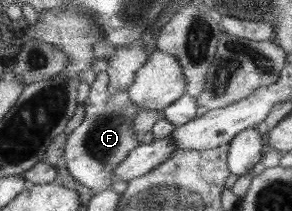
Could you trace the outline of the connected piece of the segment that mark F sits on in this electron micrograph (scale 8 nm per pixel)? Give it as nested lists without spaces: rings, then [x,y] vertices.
[[[107,72],[98,73],[83,104],[85,106],[84,120],[65,139],[62,154],[65,167],[78,185],[94,192],[111,188],[110,186],[116,182],[113,170],[117,164],[121,163],[133,148],[140,145],[137,134],[133,130],[133,120],[142,108],[129,98],[127,88],[109,92],[109,85]]]

